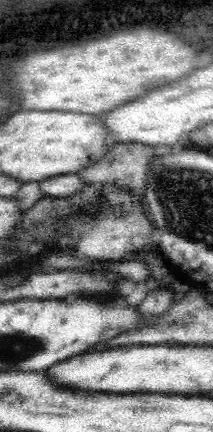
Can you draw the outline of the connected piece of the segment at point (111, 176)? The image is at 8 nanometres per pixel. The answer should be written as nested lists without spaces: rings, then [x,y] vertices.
[[[132,141],[116,142],[108,149],[98,164],[92,164],[78,175],[90,184],[117,184],[127,186],[136,195],[146,193],[148,189],[148,170],[156,158],[153,146]]]

